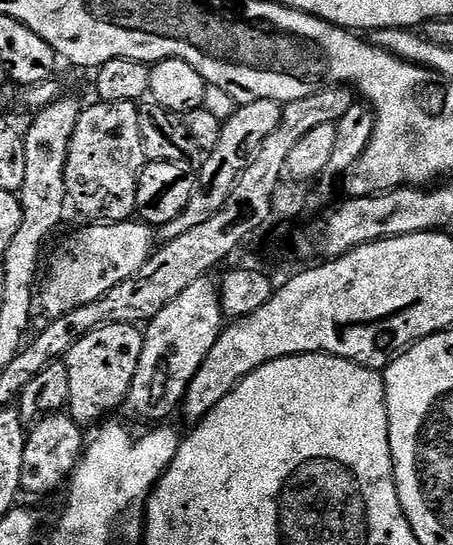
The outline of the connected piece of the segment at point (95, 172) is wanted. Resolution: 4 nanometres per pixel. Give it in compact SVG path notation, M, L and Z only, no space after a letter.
M93 101L93 106L85 105L74 128L74 136L68 145L64 183L68 189L71 205L76 205L80 214L88 217L89 223L114 223L129 221L136 214L136 193L140 171L146 165L142 148L142 132L138 124L140 106L135 102Z

